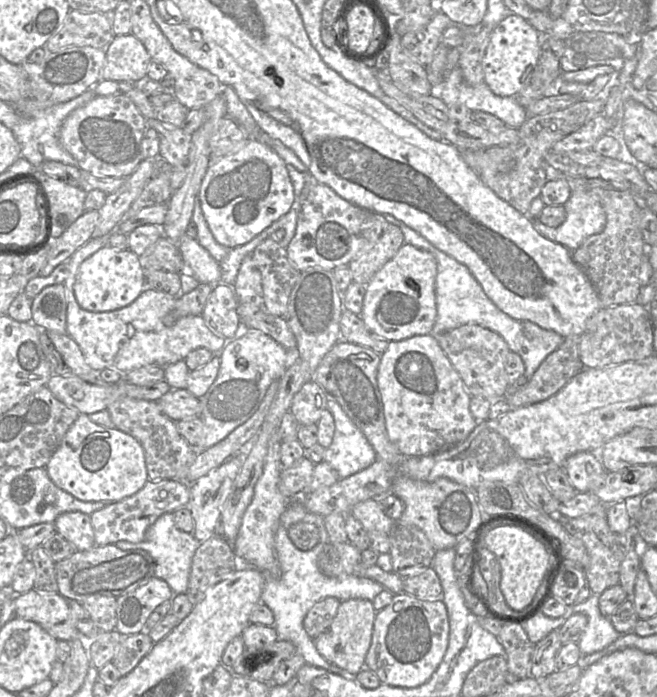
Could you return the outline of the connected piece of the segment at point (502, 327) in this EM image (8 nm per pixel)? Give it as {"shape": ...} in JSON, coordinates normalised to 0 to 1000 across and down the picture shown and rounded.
{"shape":[[[584,308],[592,321],[606,324],[615,339],[615,349],[659,364],[665,374],[665,395],[662,405],[665,455],[656,481],[667,482],[674,476],[703,466],[725,465],[760,479],[772,492],[776,504],[787,506],[799,524],[798,539],[805,547],[828,515],[845,504],[857,491],[849,478],[830,473],[807,461],[788,461],[764,448],[738,422],[732,409],[717,393],[714,386],[661,354],[636,333],[619,324],[597,308]]]}

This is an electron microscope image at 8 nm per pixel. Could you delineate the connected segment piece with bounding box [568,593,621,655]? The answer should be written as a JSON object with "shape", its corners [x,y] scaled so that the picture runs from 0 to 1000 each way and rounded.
{"shape":[[[901,851],[890,864],[865,869],[865,879],[886,879],[895,887],[892,901],[878,923],[886,940],[918,933],[945,911],[936,904],[928,887],[915,881],[912,857]]]}

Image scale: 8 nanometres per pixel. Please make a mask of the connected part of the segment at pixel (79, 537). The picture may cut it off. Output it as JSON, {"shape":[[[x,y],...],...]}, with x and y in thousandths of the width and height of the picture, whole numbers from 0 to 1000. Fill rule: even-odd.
{"shape":[[[100,735],[82,747],[85,765],[105,776],[116,789],[131,791],[145,783],[137,739],[125,735]]]}

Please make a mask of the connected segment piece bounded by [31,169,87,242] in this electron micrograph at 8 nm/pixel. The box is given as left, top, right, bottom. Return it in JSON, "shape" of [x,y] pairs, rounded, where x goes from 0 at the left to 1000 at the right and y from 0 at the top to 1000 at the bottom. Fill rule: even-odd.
{"shape":[[[55,242],[49,255],[62,267],[76,304],[79,343],[90,340],[128,304],[128,287],[132,274],[126,268],[116,268],[78,254]]]}

